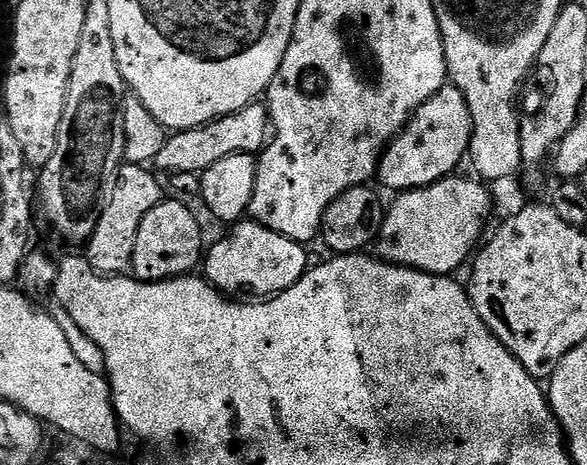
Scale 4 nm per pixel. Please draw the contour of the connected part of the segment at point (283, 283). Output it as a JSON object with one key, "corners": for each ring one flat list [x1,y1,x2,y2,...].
{"corners":[[251,221,237,222,229,231,232,232,225,239,207,248,202,263,208,282,229,297,243,296,240,295,243,291,249,291,252,297,281,295,309,270,310,262,303,243,290,241,290,237,282,237,282,233,274,233,274,229,266,229]]}

